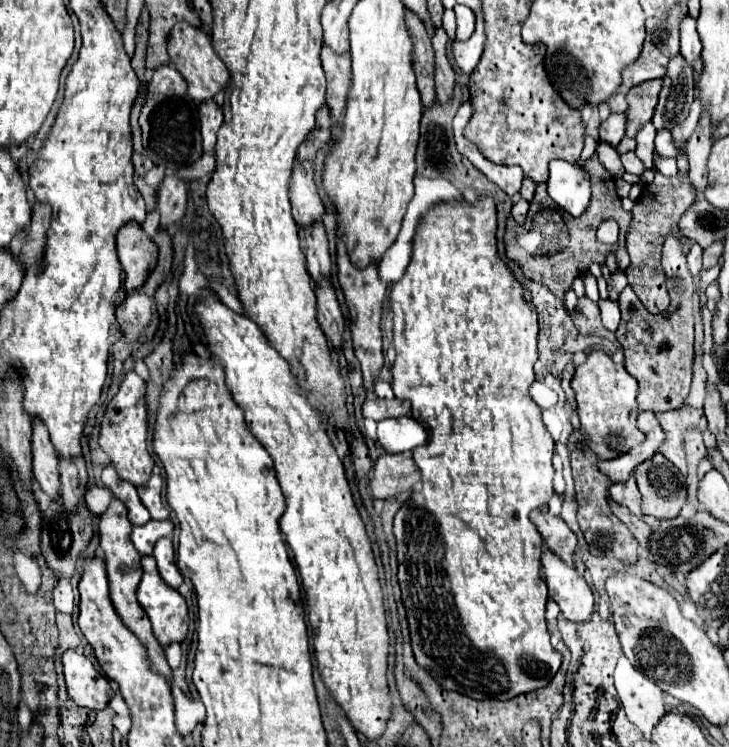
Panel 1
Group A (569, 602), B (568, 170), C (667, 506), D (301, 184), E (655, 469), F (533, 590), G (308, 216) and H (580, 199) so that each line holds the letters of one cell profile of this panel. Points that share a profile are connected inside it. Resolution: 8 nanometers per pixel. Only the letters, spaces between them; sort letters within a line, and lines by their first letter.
A
B H
C E
D G
F

